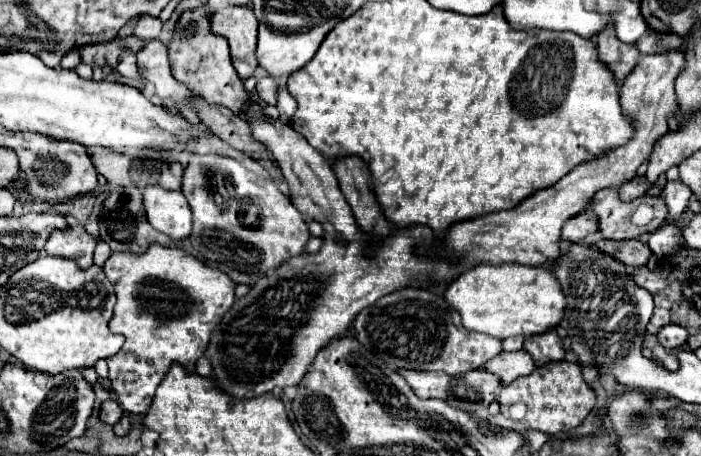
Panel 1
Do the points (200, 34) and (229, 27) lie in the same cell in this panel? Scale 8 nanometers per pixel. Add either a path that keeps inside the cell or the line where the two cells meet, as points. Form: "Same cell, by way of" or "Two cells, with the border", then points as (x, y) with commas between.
Two cells, with the border (209, 14), (211, 32), (227, 39), (233, 66), (241, 80), (244, 80)

